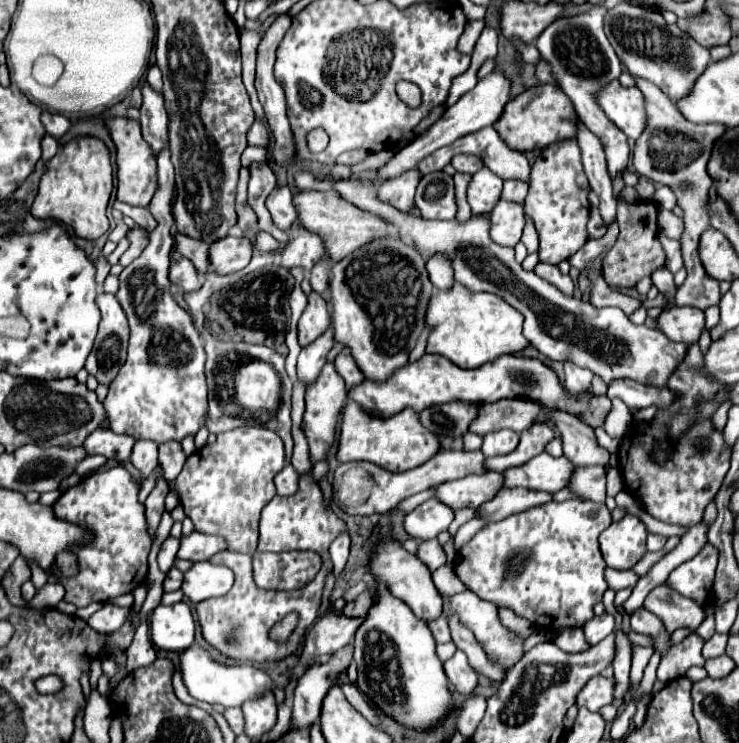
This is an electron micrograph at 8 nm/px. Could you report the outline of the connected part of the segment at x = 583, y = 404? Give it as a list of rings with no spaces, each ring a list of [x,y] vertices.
[[[424,353],[418,361],[400,367],[386,381],[364,379],[362,385],[358,383],[348,391],[348,399],[356,401],[362,409],[366,409],[366,413],[374,413],[376,417],[390,417],[406,407],[420,413],[422,409],[434,403],[450,403],[450,401],[490,403],[506,397],[524,397],[552,409],[582,415],[584,423],[592,427],[600,427],[604,423],[606,413],[610,411],[610,399],[606,395],[594,397],[590,391],[586,391],[582,393],[582,397],[578,397],[578,401],[570,401],[552,369],[548,369],[538,359],[520,359],[514,355],[500,357],[490,365],[482,365],[482,369],[458,369],[458,365],[446,361],[446,357],[442,355]]]

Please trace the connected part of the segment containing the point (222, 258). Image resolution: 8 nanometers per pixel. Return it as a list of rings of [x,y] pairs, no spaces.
[[[224,237],[210,245],[210,265],[216,273],[228,275],[244,269],[252,259],[252,241],[248,237]]]

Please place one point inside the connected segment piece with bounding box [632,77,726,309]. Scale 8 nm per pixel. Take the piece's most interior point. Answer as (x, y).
(670, 151)

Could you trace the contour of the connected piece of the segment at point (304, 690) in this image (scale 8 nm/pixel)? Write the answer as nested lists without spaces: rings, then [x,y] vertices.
[[[346,645],[340,651],[332,653],[330,659],[322,665],[310,665],[298,677],[294,689],[294,711],[292,727],[308,727],[320,719],[320,707],[332,685],[338,683],[340,675],[348,669],[352,661],[354,645]]]

